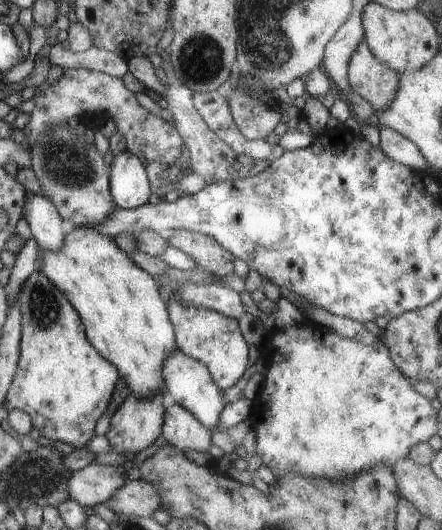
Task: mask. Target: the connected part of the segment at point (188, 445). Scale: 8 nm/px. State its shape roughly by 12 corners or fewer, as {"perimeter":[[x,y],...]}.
{"perimeter":[[188,410],[165,411],[161,435],[179,450],[208,451],[212,434]]}

